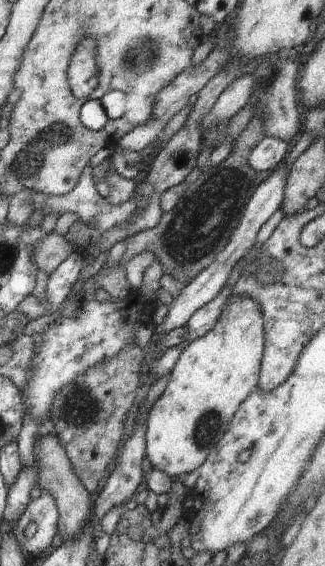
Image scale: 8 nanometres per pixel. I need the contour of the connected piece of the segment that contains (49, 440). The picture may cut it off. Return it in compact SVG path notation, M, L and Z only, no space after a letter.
M40 434L36 438L34 454L38 463L37 490L45 490L53 496L58 509L58 531L63 540L70 540L83 526L91 521L93 495L91 495L74 472L66 450L53 434Z

